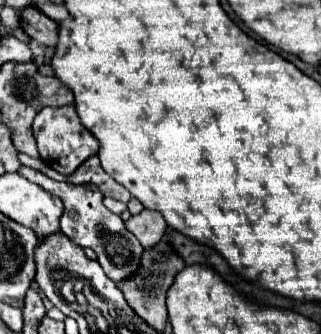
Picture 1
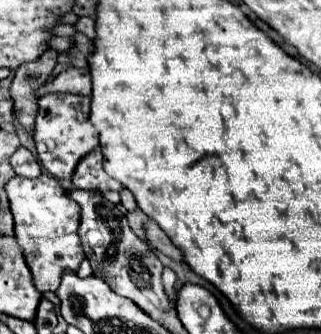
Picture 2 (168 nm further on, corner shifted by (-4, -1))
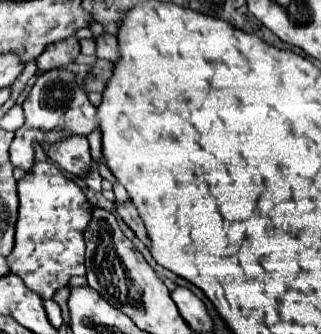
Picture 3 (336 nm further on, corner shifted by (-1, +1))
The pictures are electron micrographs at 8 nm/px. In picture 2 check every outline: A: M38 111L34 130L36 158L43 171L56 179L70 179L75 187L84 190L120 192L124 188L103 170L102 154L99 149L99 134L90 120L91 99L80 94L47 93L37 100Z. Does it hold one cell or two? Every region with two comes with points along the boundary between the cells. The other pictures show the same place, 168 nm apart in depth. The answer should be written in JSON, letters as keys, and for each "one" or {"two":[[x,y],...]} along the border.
{"A":{"two":[[98,149],[91,150],[77,164],[71,179]]}}

